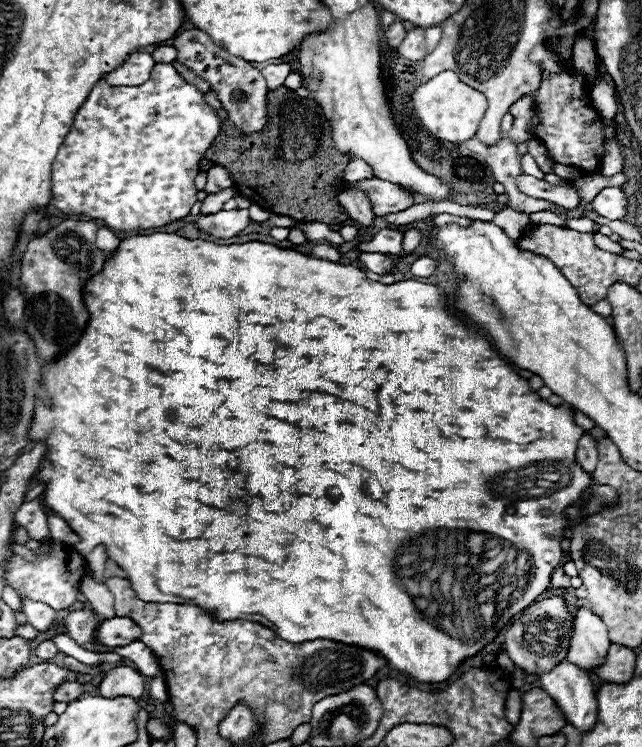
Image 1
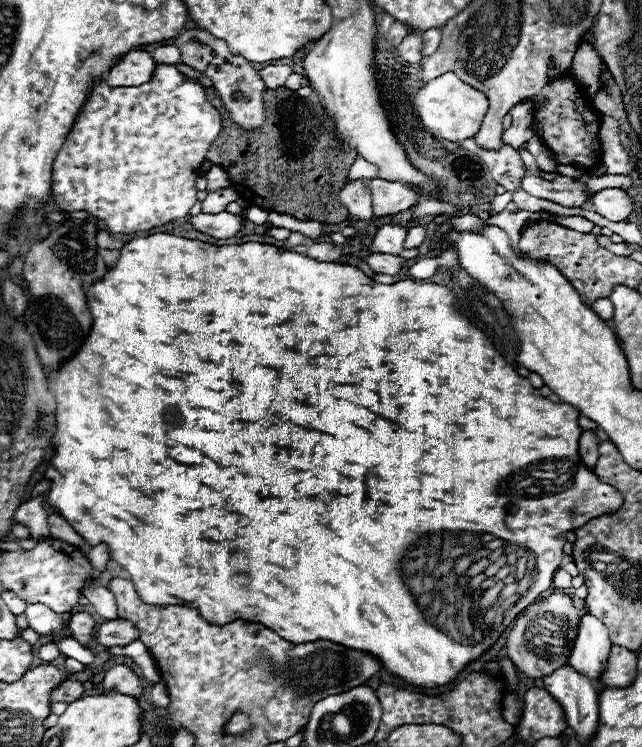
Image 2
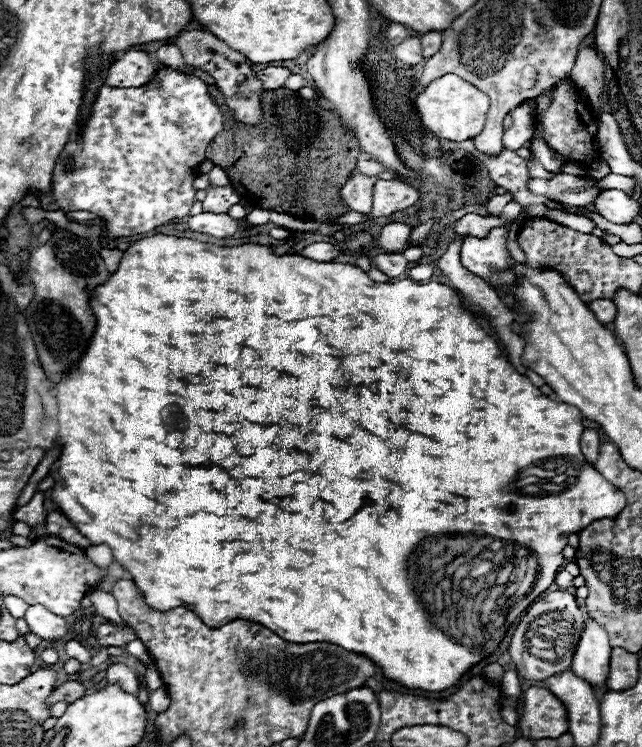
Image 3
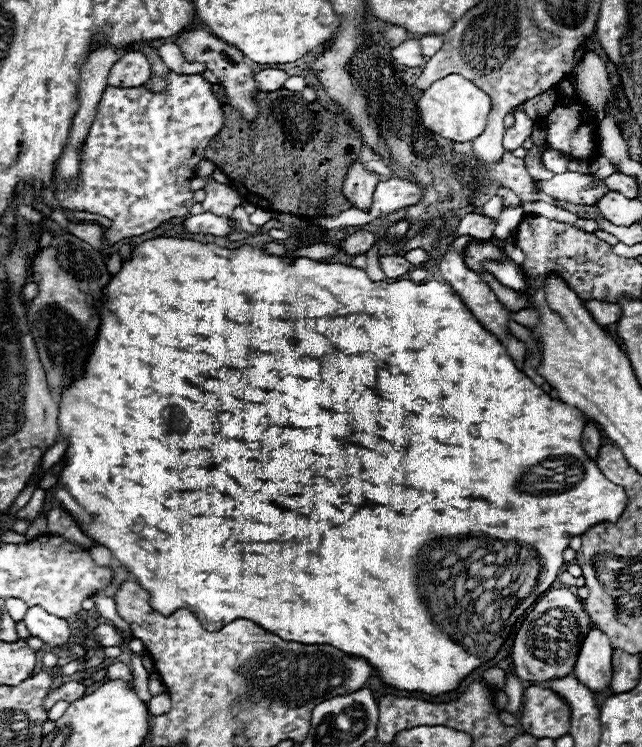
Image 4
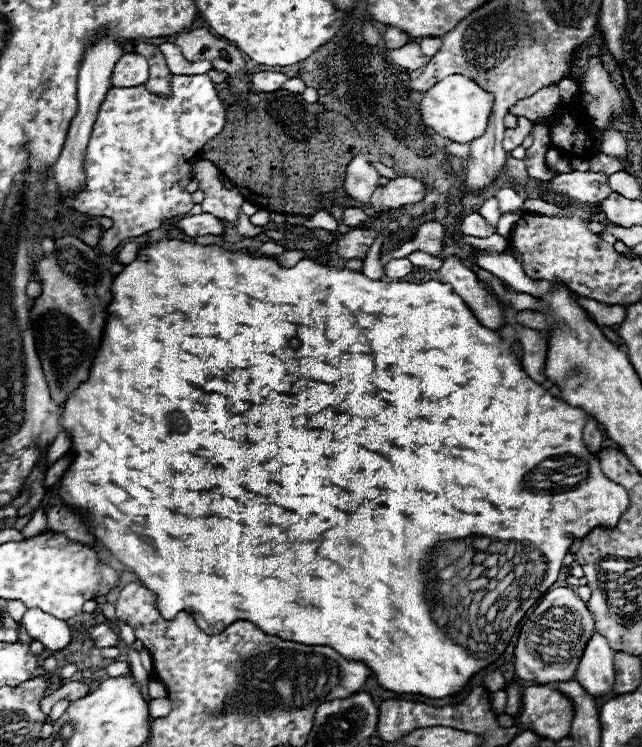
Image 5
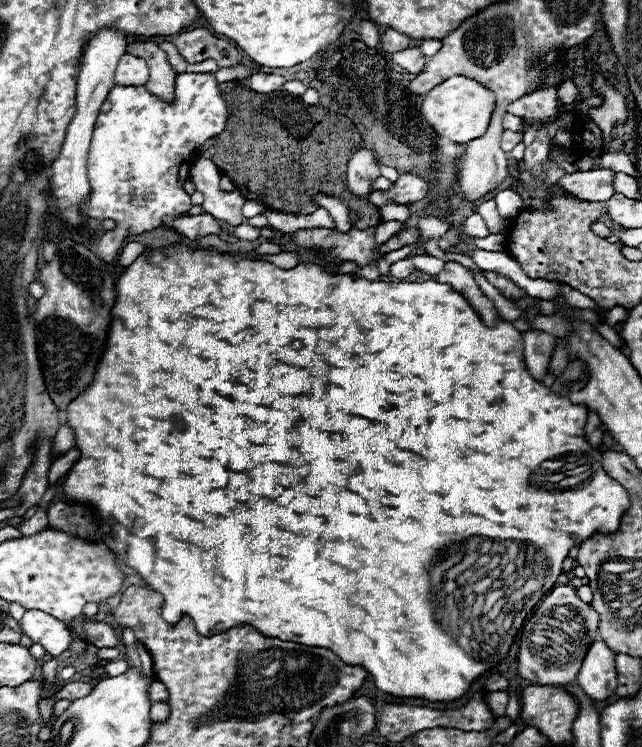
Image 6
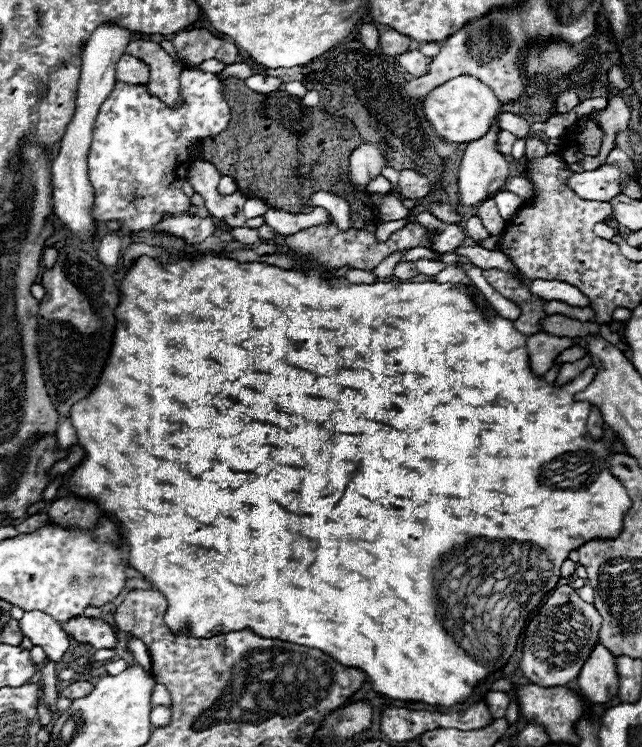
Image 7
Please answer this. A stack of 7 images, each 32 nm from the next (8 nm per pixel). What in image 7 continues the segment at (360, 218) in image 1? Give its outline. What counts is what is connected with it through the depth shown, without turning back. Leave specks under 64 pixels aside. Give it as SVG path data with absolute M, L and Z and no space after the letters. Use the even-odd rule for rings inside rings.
M360 144L350 156L350 166L348 166L350 184L356 190L366 192L370 180L380 176L382 166L384 166L384 156L380 148L376 144Z

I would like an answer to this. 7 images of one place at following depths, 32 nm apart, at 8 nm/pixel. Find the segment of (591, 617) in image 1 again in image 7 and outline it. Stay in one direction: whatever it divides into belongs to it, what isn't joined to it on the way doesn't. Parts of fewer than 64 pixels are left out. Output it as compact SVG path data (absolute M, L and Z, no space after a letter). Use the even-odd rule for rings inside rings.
M598 642L590 652L588 660L584 662L576 682L590 702L594 704L610 702L618 694L620 686L614 654L604 644Z

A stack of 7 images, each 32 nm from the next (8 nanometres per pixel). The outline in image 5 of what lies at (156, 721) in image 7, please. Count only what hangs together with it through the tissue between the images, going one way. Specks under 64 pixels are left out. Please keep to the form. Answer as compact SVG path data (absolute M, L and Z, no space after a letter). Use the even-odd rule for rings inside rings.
M156 698L156 700L150 700L150 716L152 718L160 718L160 716L166 716L170 712L170 698Z

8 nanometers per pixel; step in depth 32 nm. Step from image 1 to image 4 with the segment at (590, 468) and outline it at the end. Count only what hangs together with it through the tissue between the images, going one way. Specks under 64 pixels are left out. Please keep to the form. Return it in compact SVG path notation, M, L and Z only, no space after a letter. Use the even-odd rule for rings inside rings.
M588 424L588 426L584 428L584 434L582 434L582 448L584 448L584 452L588 454L588 458L596 460L600 446L602 446L600 430L598 430L594 424Z

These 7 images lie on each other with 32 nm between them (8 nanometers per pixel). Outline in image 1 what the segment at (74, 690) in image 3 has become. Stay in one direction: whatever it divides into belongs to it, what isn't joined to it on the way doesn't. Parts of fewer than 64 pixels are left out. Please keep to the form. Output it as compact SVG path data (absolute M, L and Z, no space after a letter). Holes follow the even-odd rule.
M64 682L54 692L56 702L72 702L72 700L78 700L80 696L82 696L82 684L80 682Z

